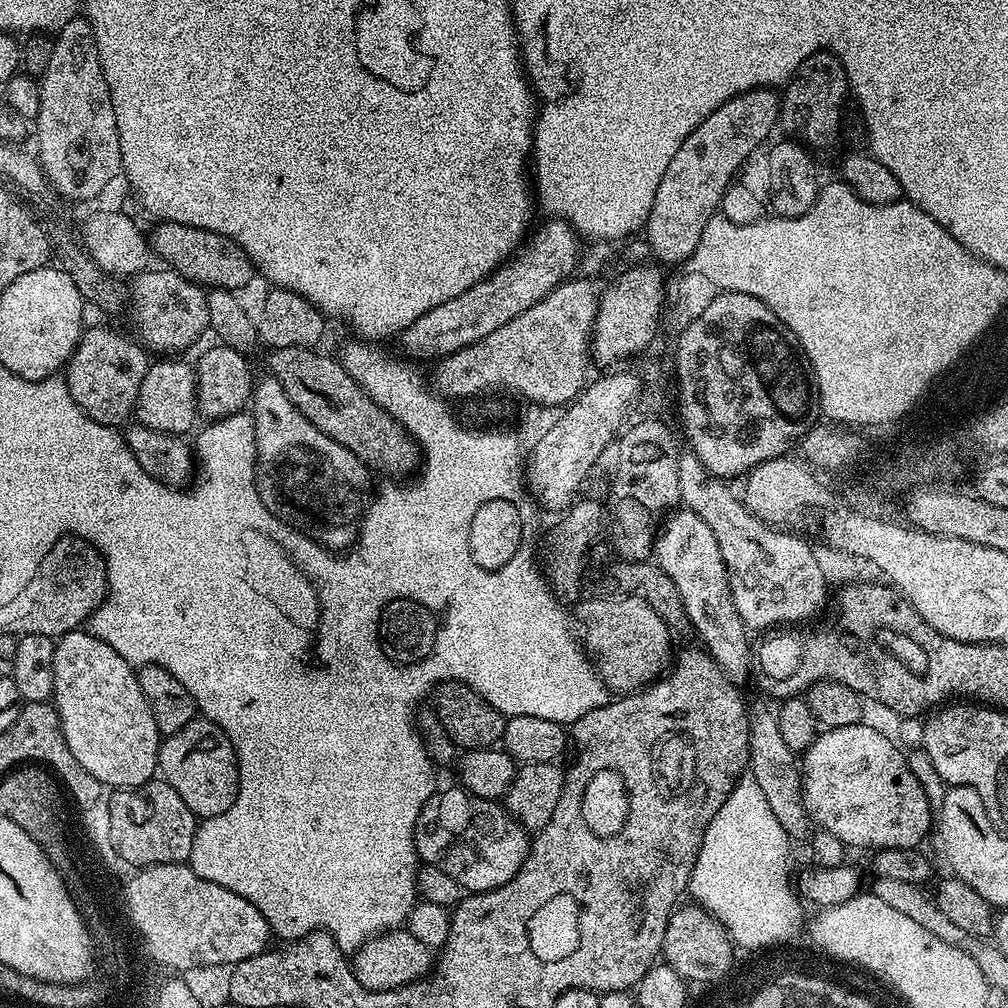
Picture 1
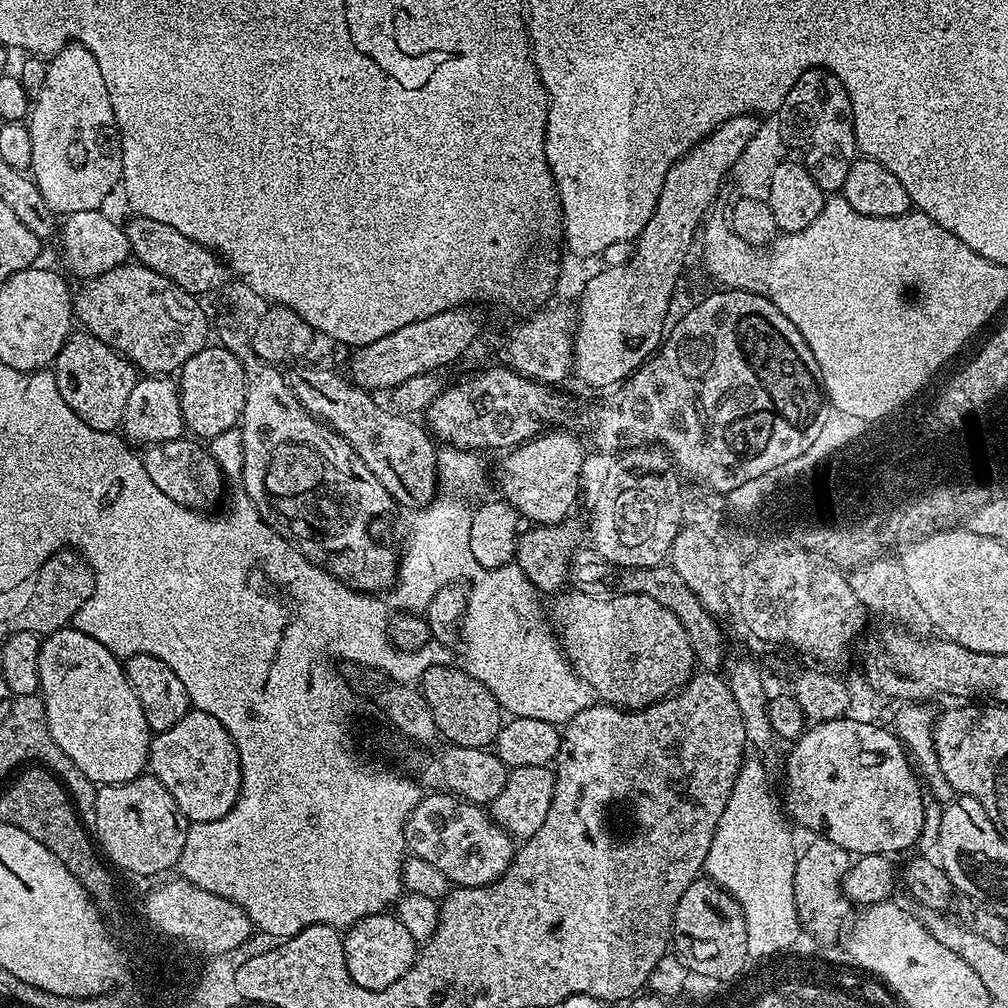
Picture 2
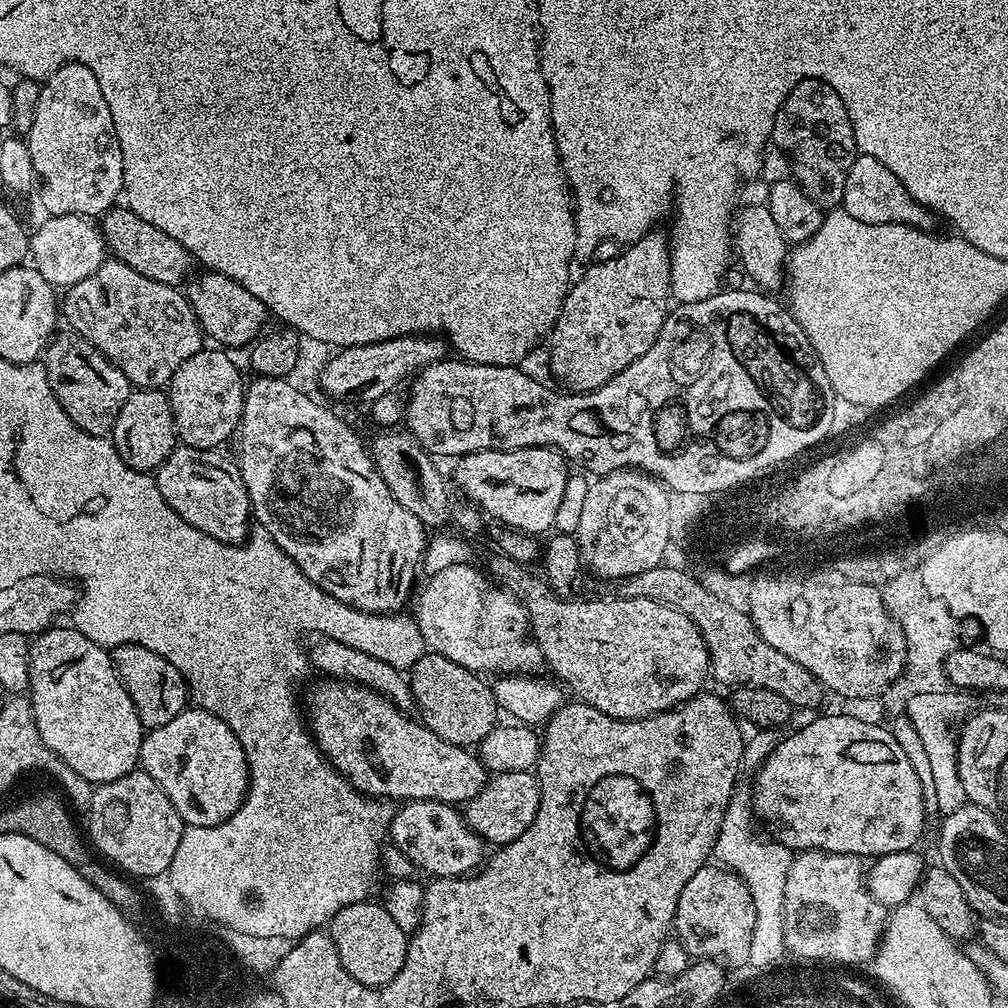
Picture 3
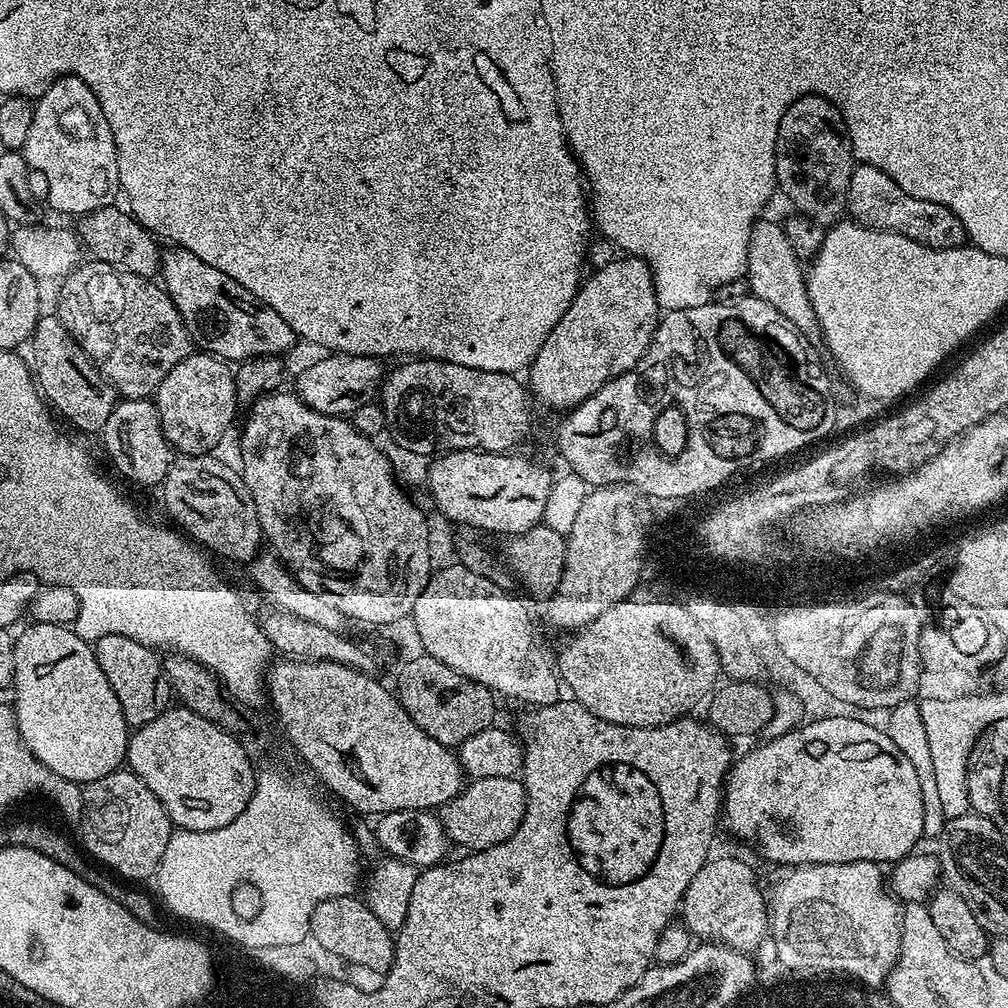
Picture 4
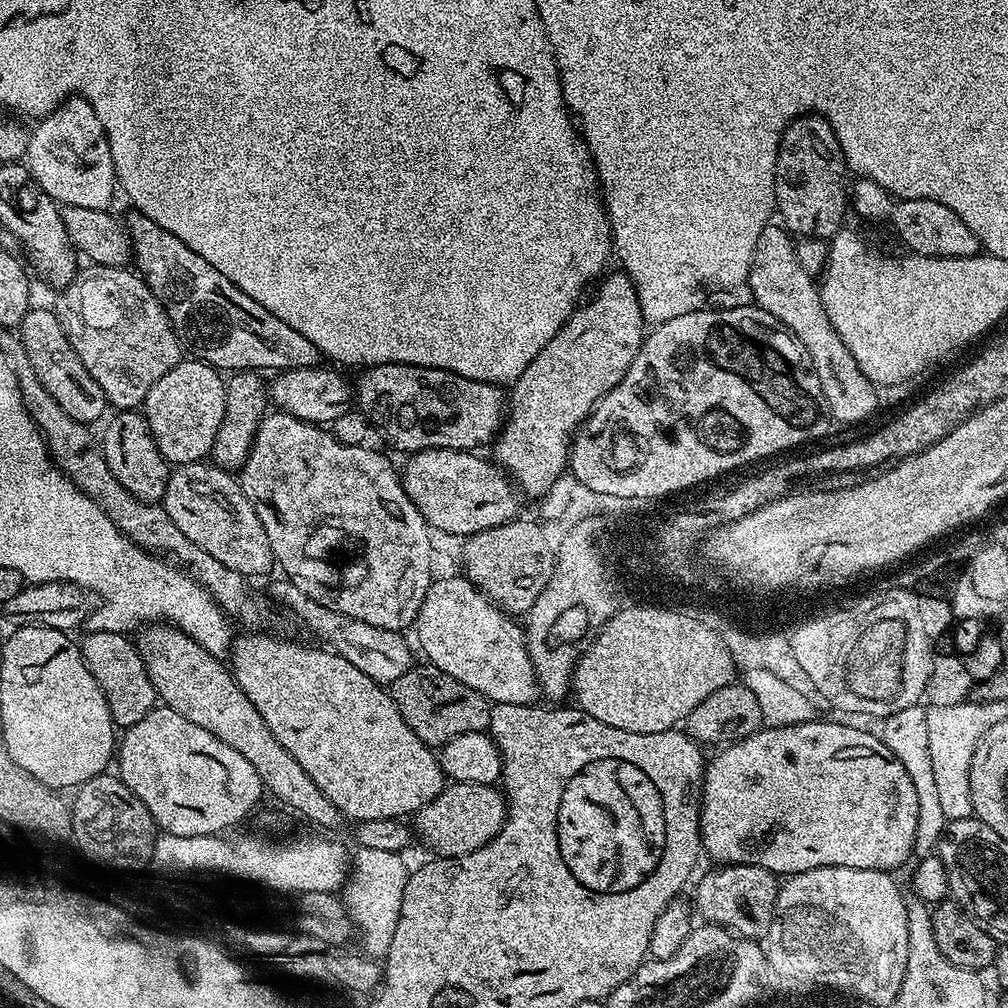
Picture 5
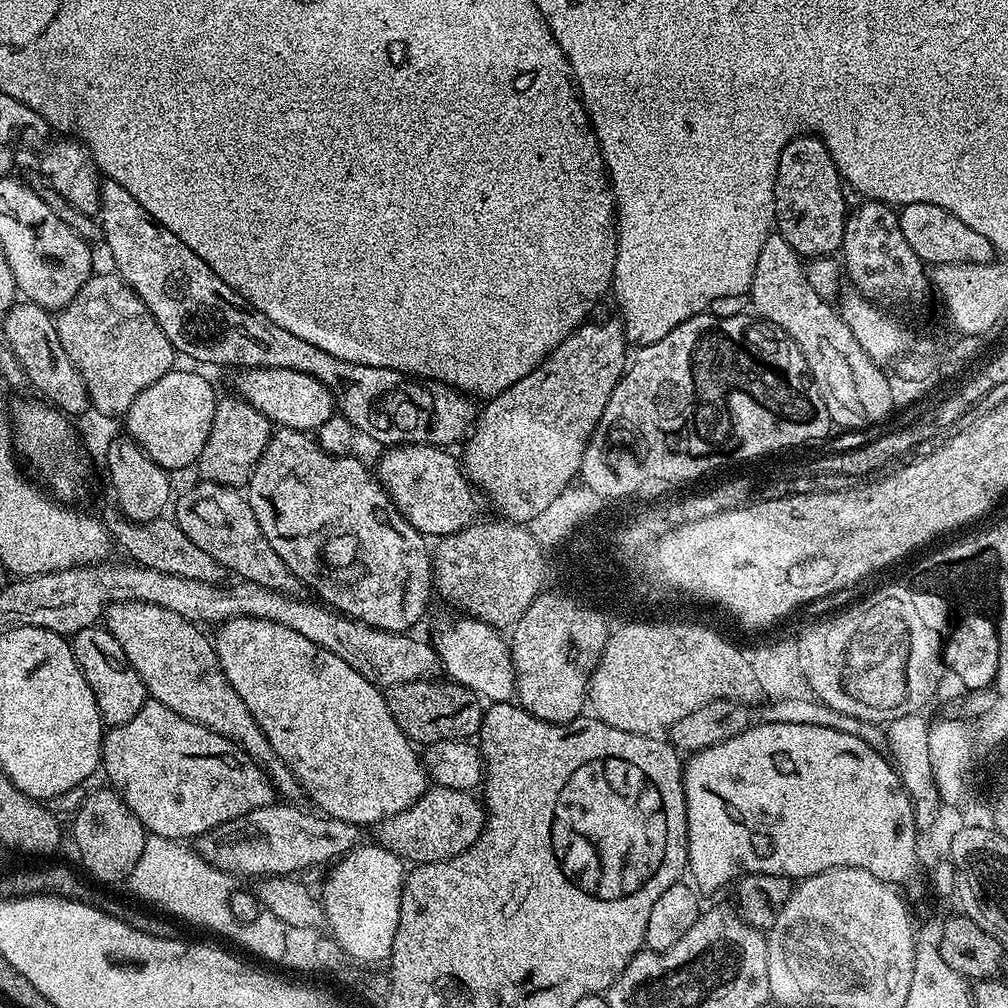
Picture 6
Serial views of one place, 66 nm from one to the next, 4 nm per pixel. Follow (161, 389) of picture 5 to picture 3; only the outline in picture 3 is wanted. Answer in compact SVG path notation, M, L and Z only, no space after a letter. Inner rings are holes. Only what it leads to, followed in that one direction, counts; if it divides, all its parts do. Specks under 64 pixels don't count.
M211 347L194 354L194 358L186 358L166 385L172 407L172 423L176 425L179 443L189 448L216 450L224 446L220 444L237 435L244 409L246 380L240 377L227 351Z

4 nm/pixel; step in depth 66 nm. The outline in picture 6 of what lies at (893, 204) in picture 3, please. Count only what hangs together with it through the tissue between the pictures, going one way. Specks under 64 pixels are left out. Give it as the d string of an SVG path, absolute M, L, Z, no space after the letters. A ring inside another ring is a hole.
M914 202L899 209L900 225L906 242L918 254L918 258L928 266L941 264L987 264L993 259L994 249L988 239L978 230L966 226L962 218L954 218L950 210L934 206L934 202Z

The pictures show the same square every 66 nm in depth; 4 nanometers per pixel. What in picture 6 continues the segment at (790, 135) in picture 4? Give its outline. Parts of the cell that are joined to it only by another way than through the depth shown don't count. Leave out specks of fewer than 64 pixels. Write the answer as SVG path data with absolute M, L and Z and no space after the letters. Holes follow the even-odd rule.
M797 134L784 147L776 171L774 186L774 202L776 215L774 217L775 231L802 258L827 257L841 251L844 243L844 221L850 211L849 205L844 205L844 192L840 172L834 166L834 158L830 158L830 150L824 141L816 134Z

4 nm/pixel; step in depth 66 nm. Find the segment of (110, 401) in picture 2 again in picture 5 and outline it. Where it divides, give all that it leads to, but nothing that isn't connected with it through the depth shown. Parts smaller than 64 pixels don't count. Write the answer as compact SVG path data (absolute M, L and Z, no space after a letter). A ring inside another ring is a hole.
M29 307L18 325L18 335L26 350L26 358L30 358L30 366L34 366L34 374L38 374L38 382L42 382L50 398L54 398L54 402L58 402L58 406L62 406L62 410L66 410L66 414L79 424L95 425L95 420L106 409L102 386L90 378L90 370L86 370L86 366L82 366L82 358L74 354L74 346L70 346L55 311L51 307Z

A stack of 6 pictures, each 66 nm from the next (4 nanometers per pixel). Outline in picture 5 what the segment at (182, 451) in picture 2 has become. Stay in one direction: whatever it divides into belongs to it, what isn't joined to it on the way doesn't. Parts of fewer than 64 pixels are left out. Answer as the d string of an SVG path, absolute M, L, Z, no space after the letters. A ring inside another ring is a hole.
M212 462L173 467L164 491L162 507L166 510L166 514L170 514L174 526L178 526L178 530L182 530L182 534L186 534L190 542L194 542L201 550L206 550L206 554L218 558L218 562L230 566L230 570L238 570L238 574L242 574L245 578L253 578L252 576L264 576L274 568L270 538L266 538L266 530L250 498L246 498L239 479L234 478L229 469L219 467Z

